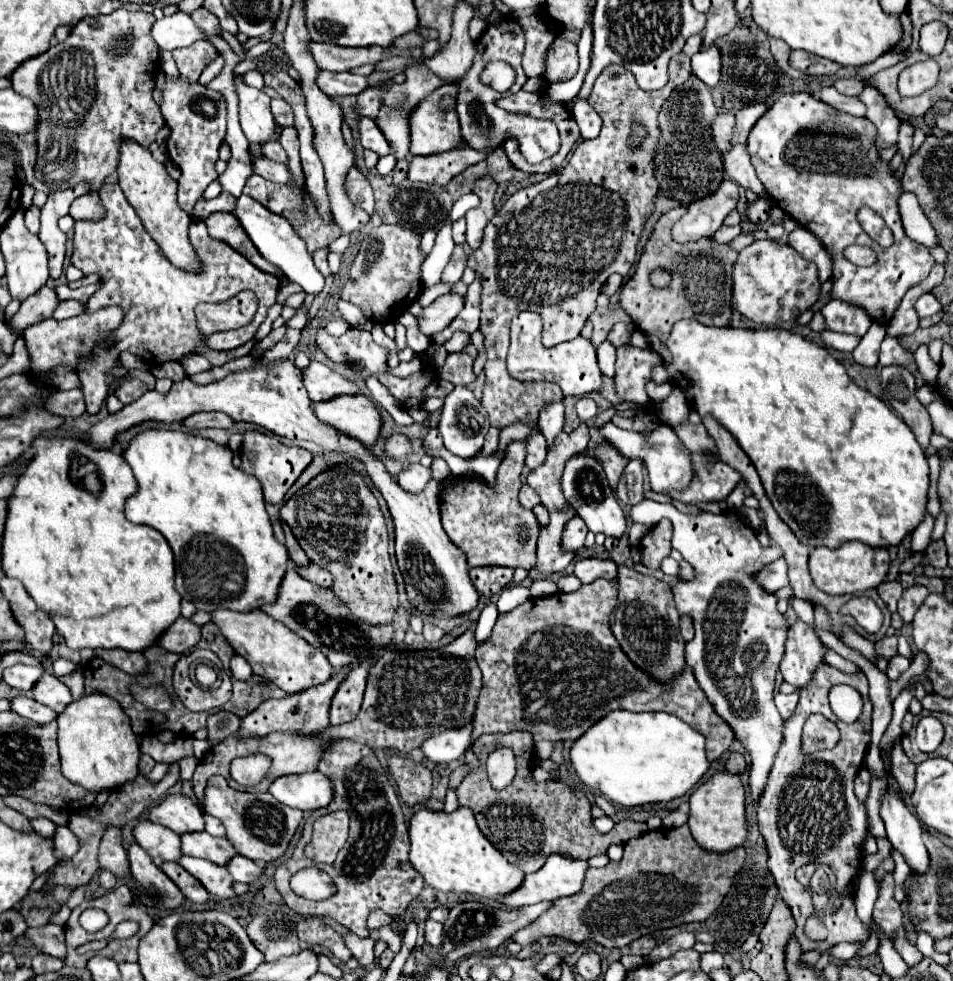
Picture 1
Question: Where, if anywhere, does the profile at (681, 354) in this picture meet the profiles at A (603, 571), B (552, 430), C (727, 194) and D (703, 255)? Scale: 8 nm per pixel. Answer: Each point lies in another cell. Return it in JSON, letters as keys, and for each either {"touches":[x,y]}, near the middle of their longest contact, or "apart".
{"A":"apart","B":"apart","C":"apart","D":{"touches":[670,331]}}

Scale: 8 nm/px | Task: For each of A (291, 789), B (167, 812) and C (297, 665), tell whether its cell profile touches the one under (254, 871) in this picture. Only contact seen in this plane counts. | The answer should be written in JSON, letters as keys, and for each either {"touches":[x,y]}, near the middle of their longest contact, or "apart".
{"A":"apart","B":"apart","C":"apart"}

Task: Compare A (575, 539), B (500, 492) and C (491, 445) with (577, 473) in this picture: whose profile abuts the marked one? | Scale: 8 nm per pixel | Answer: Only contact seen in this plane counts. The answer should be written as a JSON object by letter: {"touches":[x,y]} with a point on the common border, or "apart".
{"A":{"touches":[582,519]},"B":"apart","C":"apart"}

